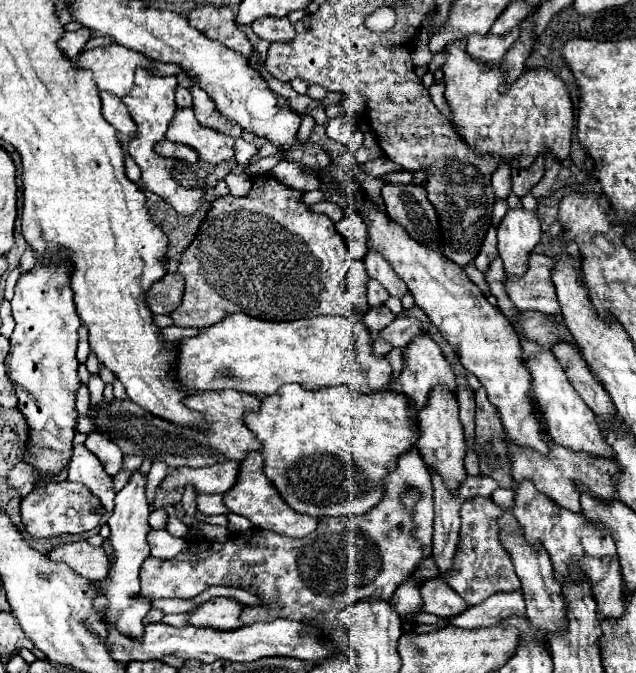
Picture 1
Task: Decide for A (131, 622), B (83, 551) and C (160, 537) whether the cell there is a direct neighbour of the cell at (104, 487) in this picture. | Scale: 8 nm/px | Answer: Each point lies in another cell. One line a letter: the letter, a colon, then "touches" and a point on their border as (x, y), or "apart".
A: touches (114, 502)
B: apart
C: apart

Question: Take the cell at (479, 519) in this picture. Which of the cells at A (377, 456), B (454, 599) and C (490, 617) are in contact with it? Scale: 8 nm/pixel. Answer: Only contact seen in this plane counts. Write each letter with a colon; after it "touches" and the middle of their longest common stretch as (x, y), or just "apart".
A: apart
B: touches (457, 592)
C: touches (494, 593)

